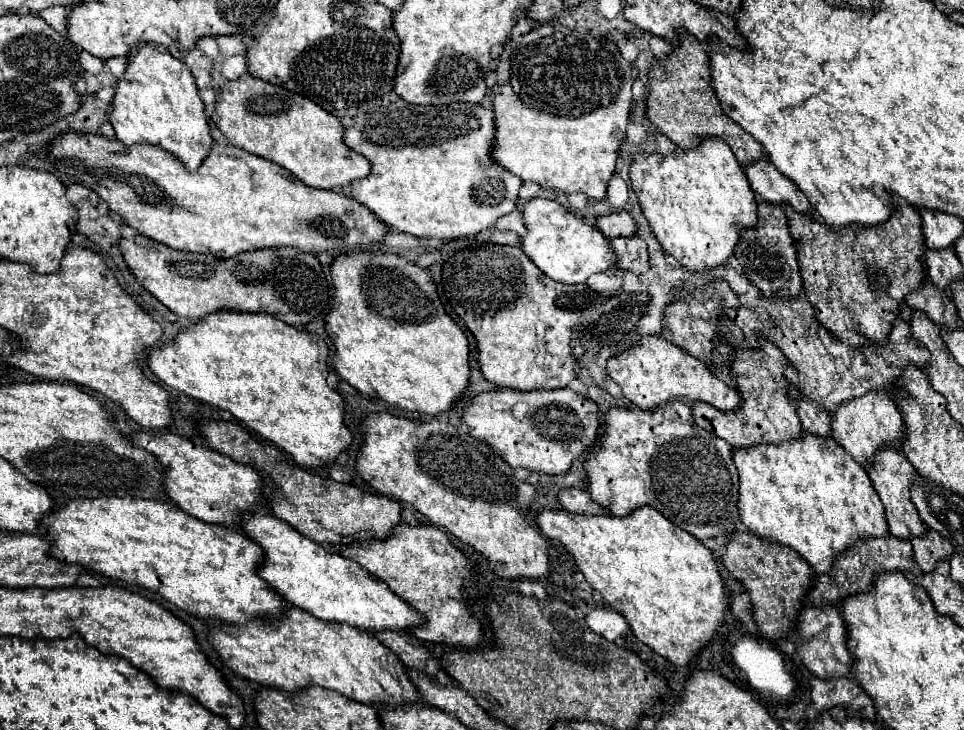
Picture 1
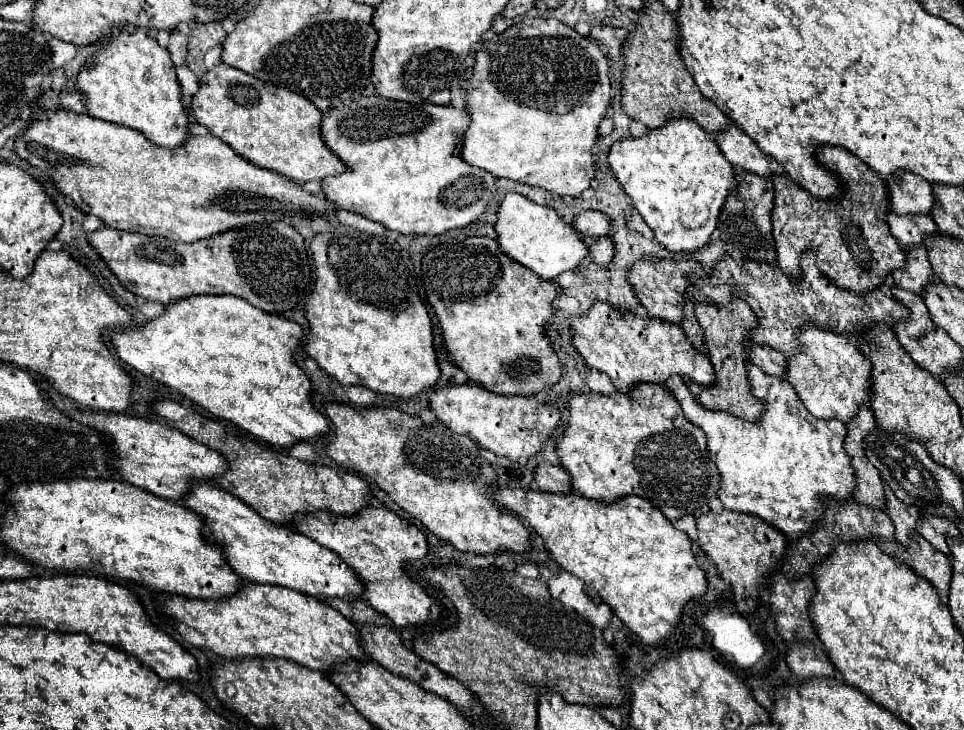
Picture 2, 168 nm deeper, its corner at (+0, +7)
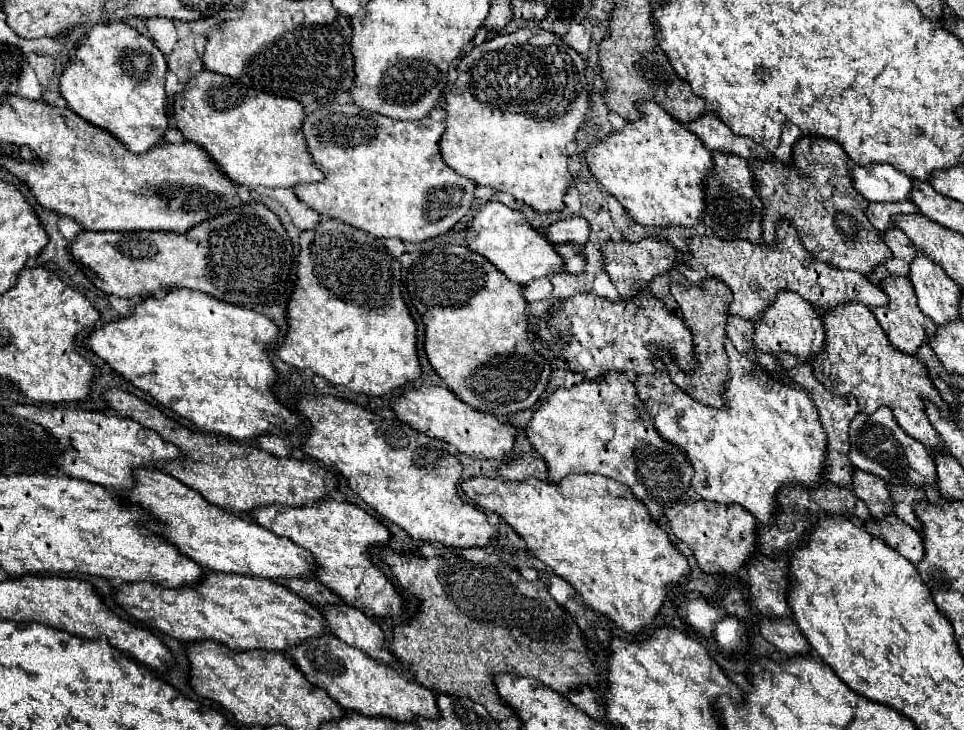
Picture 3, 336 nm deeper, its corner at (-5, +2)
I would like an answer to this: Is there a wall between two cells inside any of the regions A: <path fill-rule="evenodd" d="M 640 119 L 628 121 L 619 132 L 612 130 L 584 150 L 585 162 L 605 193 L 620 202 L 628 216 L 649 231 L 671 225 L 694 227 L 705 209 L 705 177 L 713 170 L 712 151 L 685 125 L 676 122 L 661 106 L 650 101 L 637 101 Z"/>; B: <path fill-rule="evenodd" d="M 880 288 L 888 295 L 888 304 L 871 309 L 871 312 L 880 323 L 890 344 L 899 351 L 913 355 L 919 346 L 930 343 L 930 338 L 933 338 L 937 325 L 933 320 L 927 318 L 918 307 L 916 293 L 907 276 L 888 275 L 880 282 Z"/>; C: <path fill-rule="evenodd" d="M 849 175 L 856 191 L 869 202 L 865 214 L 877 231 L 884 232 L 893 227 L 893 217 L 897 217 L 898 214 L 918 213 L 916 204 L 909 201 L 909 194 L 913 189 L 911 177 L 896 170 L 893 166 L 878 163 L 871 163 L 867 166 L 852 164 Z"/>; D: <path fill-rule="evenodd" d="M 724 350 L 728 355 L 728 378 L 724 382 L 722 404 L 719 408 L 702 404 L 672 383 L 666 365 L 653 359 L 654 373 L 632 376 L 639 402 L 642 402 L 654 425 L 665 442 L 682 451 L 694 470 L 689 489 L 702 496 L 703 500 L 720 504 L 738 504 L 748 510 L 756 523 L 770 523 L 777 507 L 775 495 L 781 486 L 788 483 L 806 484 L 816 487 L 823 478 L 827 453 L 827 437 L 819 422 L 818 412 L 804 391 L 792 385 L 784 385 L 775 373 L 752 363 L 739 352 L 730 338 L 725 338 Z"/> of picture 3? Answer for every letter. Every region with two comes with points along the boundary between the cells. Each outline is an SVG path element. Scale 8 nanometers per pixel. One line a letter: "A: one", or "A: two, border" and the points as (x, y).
A: one
B: one
C: two, border (908, 201), (888, 201), (869, 203)
D: one

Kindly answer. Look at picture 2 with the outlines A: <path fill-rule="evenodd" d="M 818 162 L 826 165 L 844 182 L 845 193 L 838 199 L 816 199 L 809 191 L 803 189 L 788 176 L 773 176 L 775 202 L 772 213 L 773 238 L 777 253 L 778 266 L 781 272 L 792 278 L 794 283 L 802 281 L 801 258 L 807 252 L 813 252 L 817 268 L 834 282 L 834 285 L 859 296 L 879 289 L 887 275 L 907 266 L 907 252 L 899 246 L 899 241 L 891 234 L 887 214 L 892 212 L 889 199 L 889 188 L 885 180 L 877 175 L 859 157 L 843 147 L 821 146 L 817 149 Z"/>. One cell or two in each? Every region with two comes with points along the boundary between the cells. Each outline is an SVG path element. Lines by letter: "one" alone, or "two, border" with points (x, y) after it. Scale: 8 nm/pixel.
A: one

